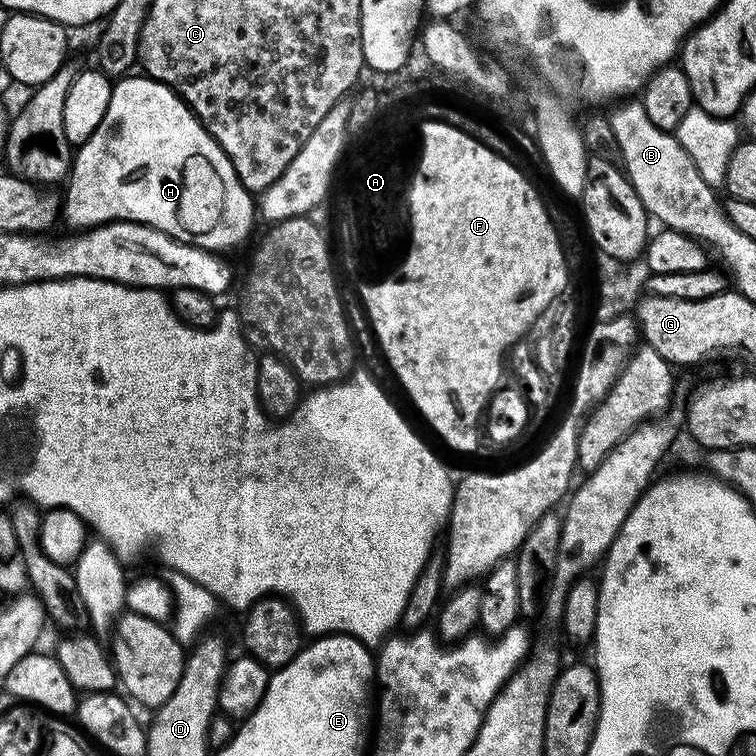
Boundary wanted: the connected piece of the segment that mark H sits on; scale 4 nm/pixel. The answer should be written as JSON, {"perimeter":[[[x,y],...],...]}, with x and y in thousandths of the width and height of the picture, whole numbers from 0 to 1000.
{"perimeter":[[[171,98],[149,110],[146,140],[140,140],[140,156],[135,156],[130,172],[119,177],[116,187],[99,197],[93,231],[87,238],[90,255],[83,255],[82,259],[83,295],[90,295],[95,300],[91,303],[95,304],[115,304],[128,302],[132,296],[147,296],[151,291],[173,291],[176,296],[192,296],[214,304],[221,312],[229,312],[231,317],[239,317],[243,323],[254,323],[262,331],[287,336],[295,335],[295,328],[307,328],[311,323],[320,321],[332,310],[333,295],[341,291],[341,275],[336,269],[335,255],[320,246],[304,209],[291,197],[286,184],[267,168],[265,157],[255,151],[254,144],[214,108],[201,104],[194,98],[180,99]]]}

